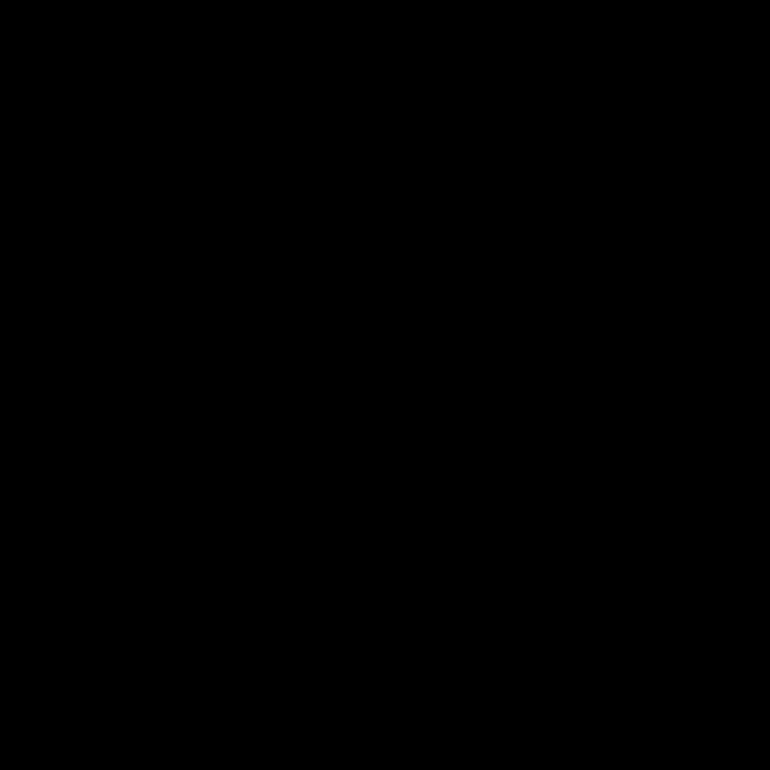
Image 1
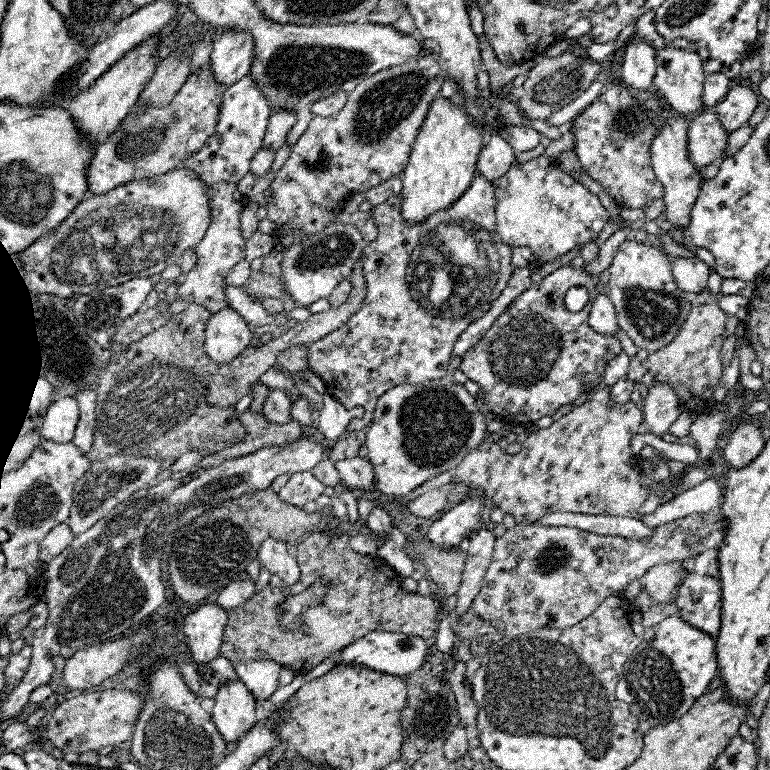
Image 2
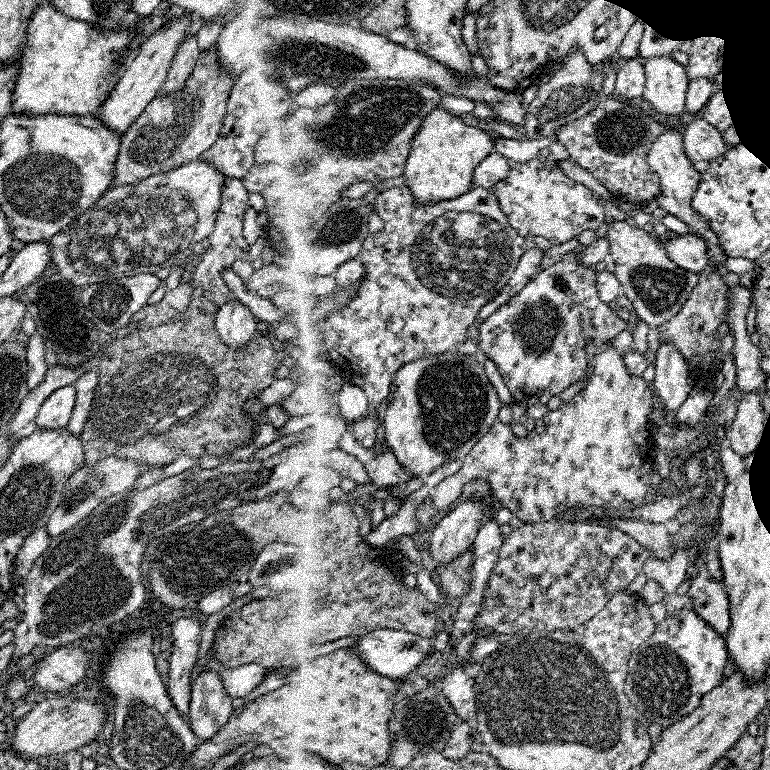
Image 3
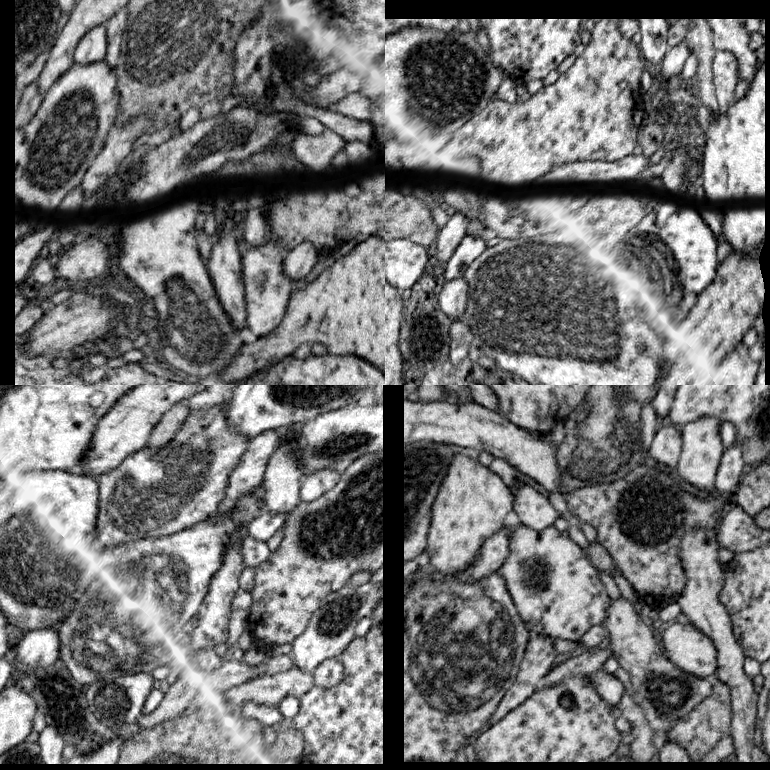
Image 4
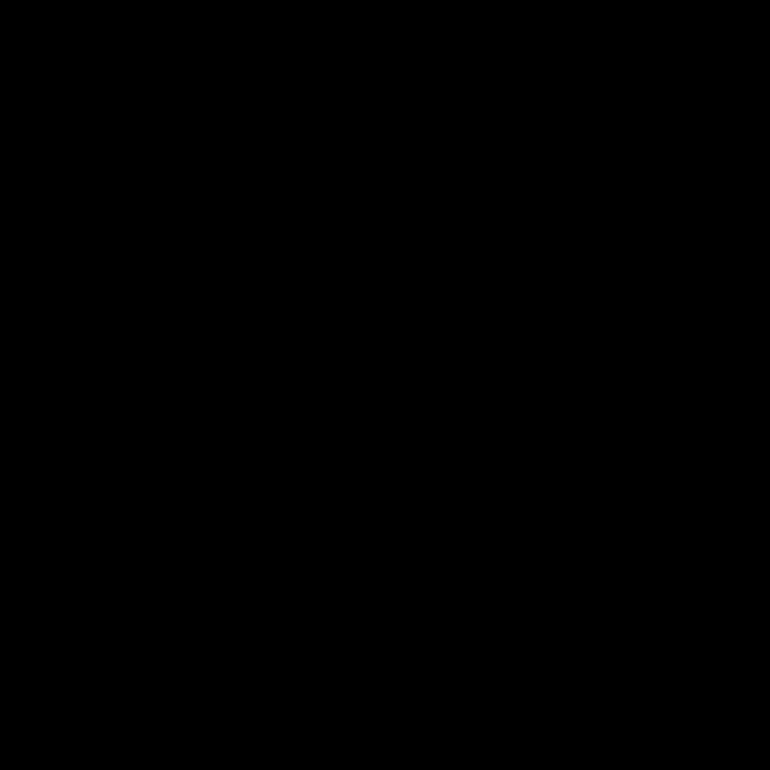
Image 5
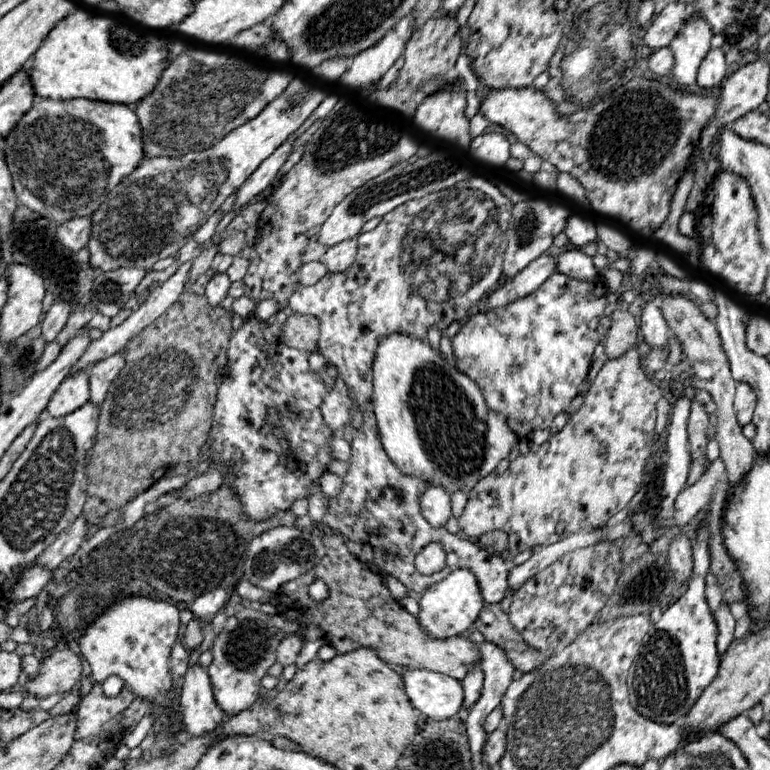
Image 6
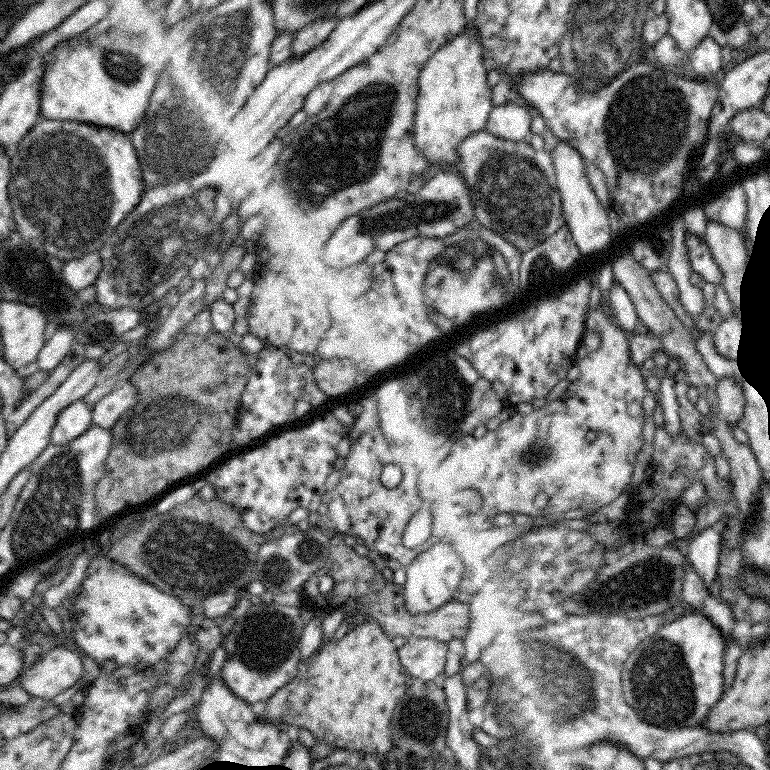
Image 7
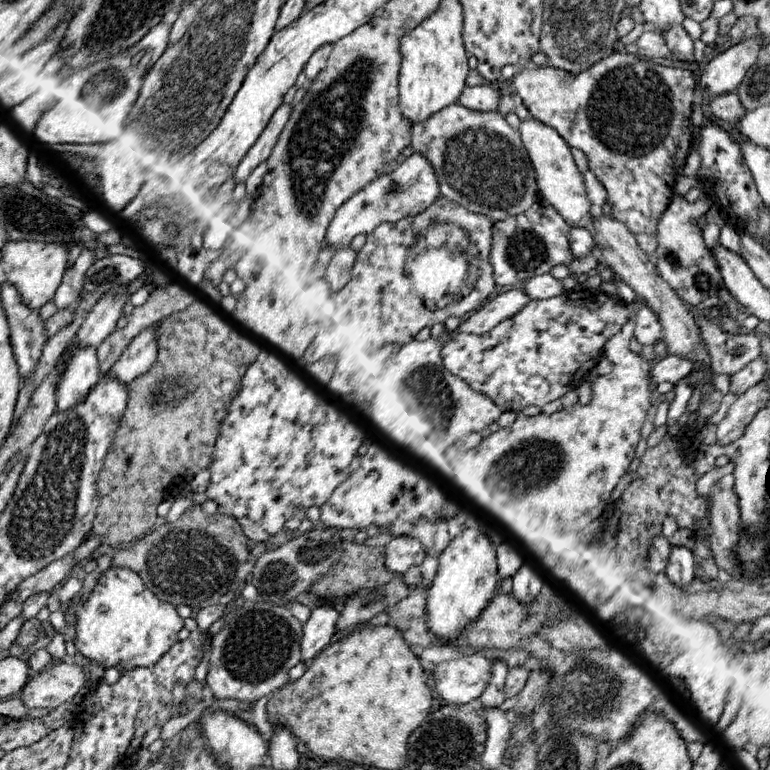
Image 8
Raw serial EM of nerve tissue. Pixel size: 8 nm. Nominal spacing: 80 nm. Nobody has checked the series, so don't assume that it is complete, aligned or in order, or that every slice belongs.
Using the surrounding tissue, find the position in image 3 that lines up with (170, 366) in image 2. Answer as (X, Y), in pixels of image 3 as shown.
(179, 359)

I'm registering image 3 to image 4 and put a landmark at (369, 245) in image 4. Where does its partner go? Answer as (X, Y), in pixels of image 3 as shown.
(340, 650)

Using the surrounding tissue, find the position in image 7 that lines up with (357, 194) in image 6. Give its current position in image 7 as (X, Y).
(349, 222)

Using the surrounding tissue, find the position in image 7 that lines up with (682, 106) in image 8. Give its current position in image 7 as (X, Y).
(703, 116)

